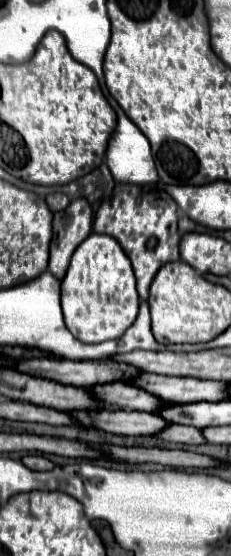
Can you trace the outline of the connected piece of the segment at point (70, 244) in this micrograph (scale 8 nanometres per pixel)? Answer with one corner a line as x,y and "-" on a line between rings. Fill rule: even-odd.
84,198
72,200
68,210
54,214
54,238
50,244
50,266
48,270
62,280
72,252
92,232
92,208

